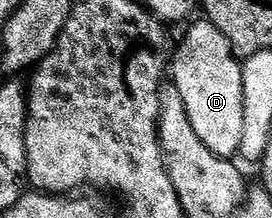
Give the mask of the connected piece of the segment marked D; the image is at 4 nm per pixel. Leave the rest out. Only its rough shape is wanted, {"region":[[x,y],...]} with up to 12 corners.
{"region":[[194,21],[171,54],[191,128],[220,158],[243,140],[242,63]]}

